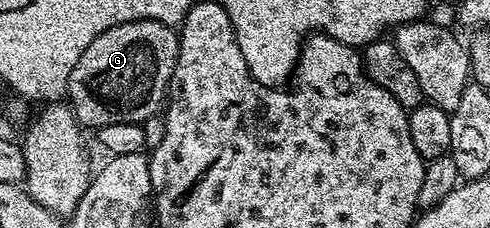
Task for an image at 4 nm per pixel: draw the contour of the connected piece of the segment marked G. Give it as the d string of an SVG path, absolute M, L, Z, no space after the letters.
M132 21L103 31L79 55L79 63L71 71L67 101L78 125L96 131L107 127L107 123L139 125L154 116L166 100L178 55L179 33L171 25Z

